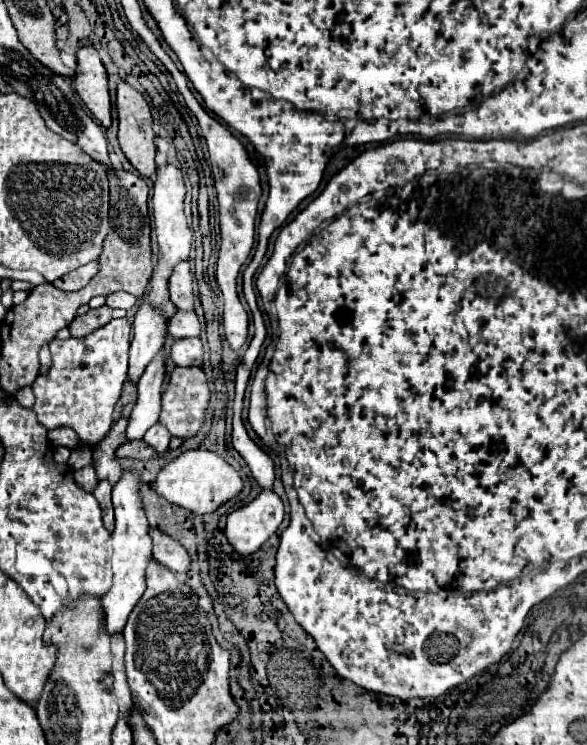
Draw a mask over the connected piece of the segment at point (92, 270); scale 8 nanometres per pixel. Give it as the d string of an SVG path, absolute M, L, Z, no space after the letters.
M90 262L90 264L78 268L78 270L70 272L70 274L66 274L66 276L58 278L58 280L54 282L54 286L60 288L60 290L80 290L80 288L84 288L96 274L98 274L98 262Z

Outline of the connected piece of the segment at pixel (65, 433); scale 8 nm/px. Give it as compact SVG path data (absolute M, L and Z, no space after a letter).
M58 428L58 430L50 430L48 432L48 440L54 446L66 446L70 450L80 446L78 436L74 436L74 432L70 432L70 428Z

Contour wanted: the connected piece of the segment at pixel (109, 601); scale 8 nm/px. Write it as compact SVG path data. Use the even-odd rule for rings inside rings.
M124 472L120 482L112 488L112 504L116 512L116 528L112 532L112 586L102 598L104 618L106 618L106 630L108 634L118 634L124 630L124 624L128 620L128 614L136 606L136 602L142 598L146 590L144 582L144 570L146 560L152 558L152 540L148 536L148 520L142 508L142 498L138 492L138 474Z

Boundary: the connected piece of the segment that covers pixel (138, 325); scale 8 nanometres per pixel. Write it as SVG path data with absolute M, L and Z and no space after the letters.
M144 302L138 308L134 318L134 334L128 358L128 380L138 382L144 374L146 364L154 358L158 348L162 346L162 320L158 320L158 312L150 312L150 304Z

